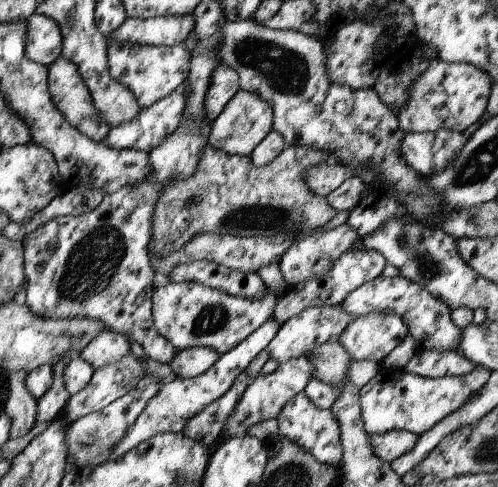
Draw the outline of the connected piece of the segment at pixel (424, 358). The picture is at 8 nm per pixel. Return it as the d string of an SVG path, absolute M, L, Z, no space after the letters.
M424 350L424 352L414 353L412 360L406 364L405 371L426 378L437 379L446 376L466 376L474 370L474 366L475 364L459 351Z

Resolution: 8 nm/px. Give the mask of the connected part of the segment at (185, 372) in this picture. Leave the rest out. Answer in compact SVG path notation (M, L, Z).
M192 347L177 350L169 365L178 378L190 379L208 371L220 356L221 354L214 352L213 348Z

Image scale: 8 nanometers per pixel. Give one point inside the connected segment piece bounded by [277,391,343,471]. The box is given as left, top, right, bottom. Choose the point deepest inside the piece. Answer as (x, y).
(317, 431)

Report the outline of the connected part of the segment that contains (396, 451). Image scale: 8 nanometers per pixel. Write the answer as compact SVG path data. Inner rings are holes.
M392 430L392 432L380 434L380 436L369 436L369 438L370 446L374 448L374 454L378 454L380 460L391 464L399 456L410 452L416 446L420 435L408 431Z

